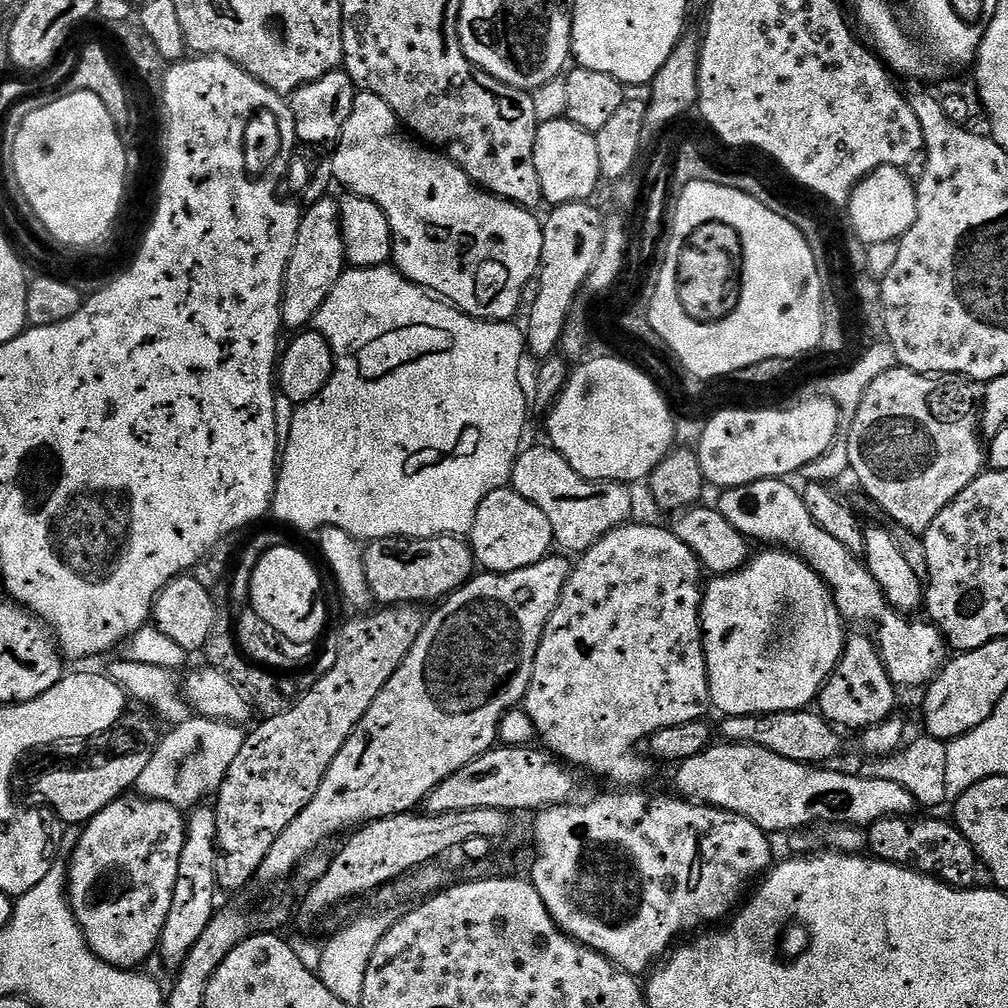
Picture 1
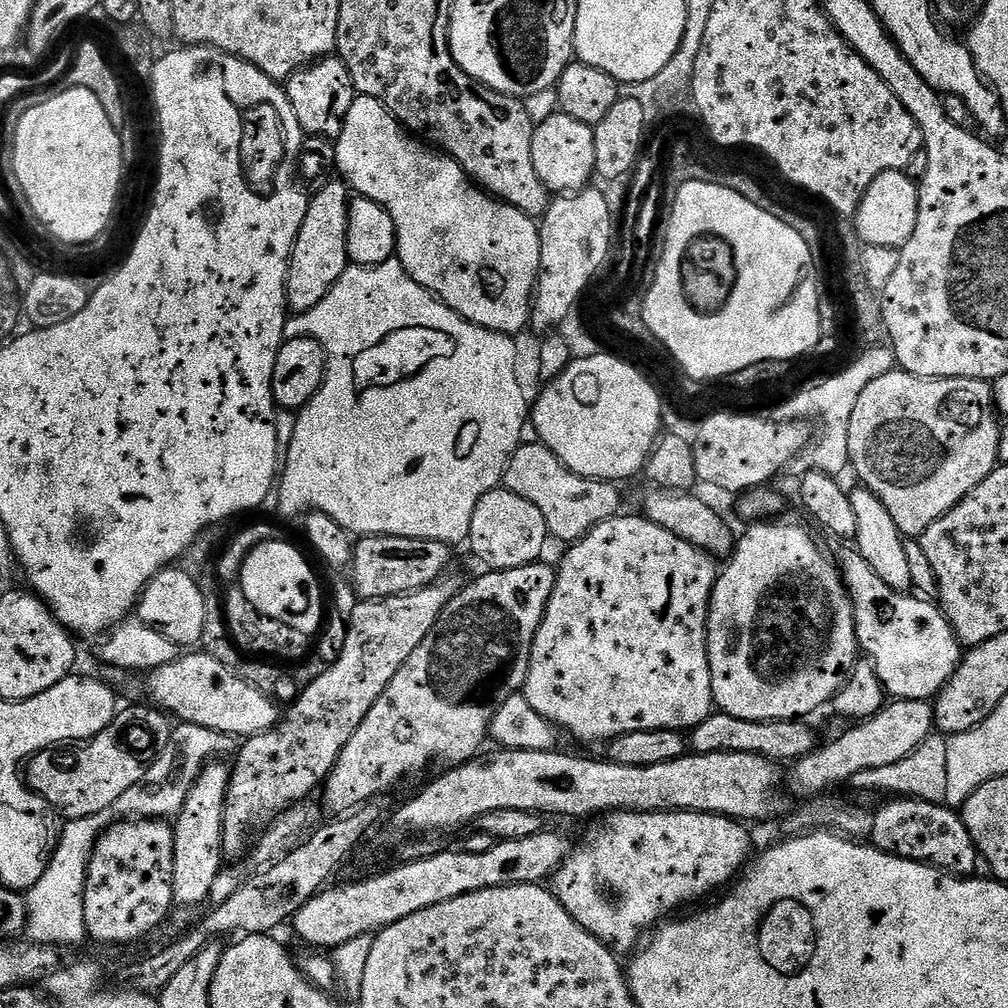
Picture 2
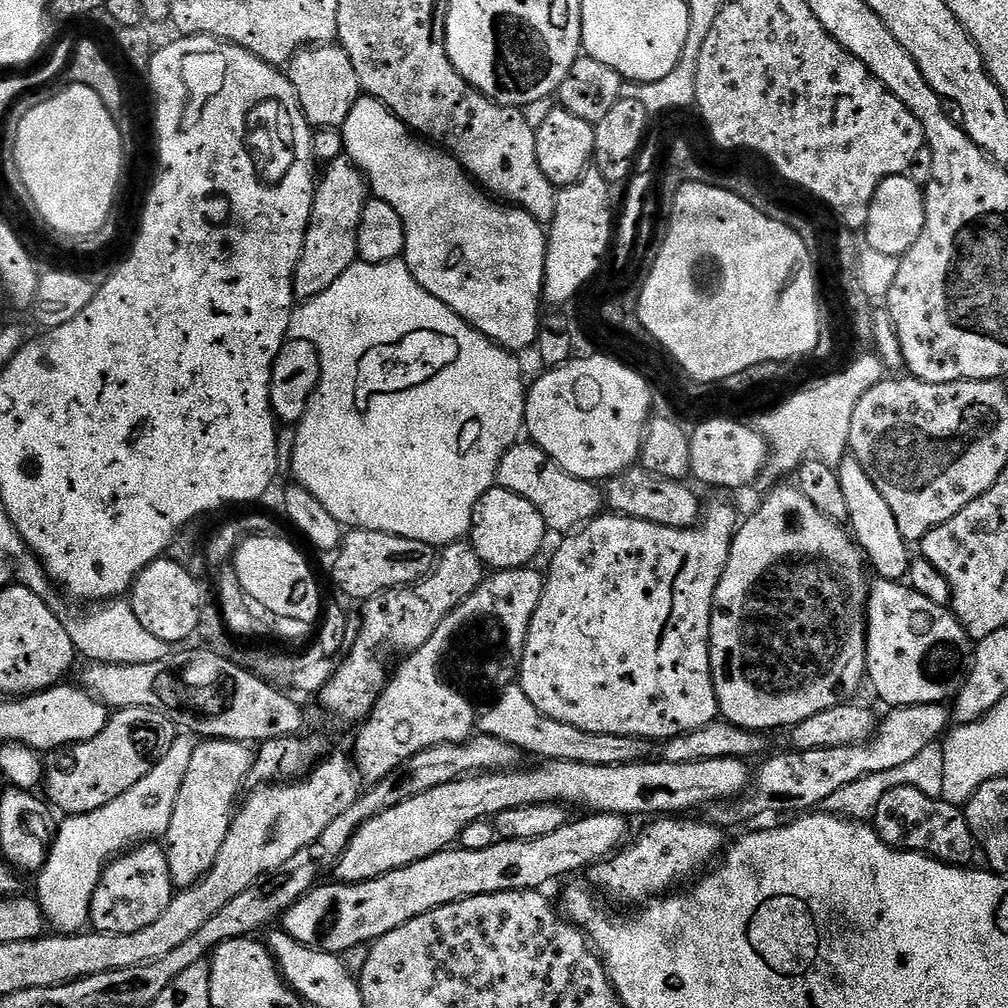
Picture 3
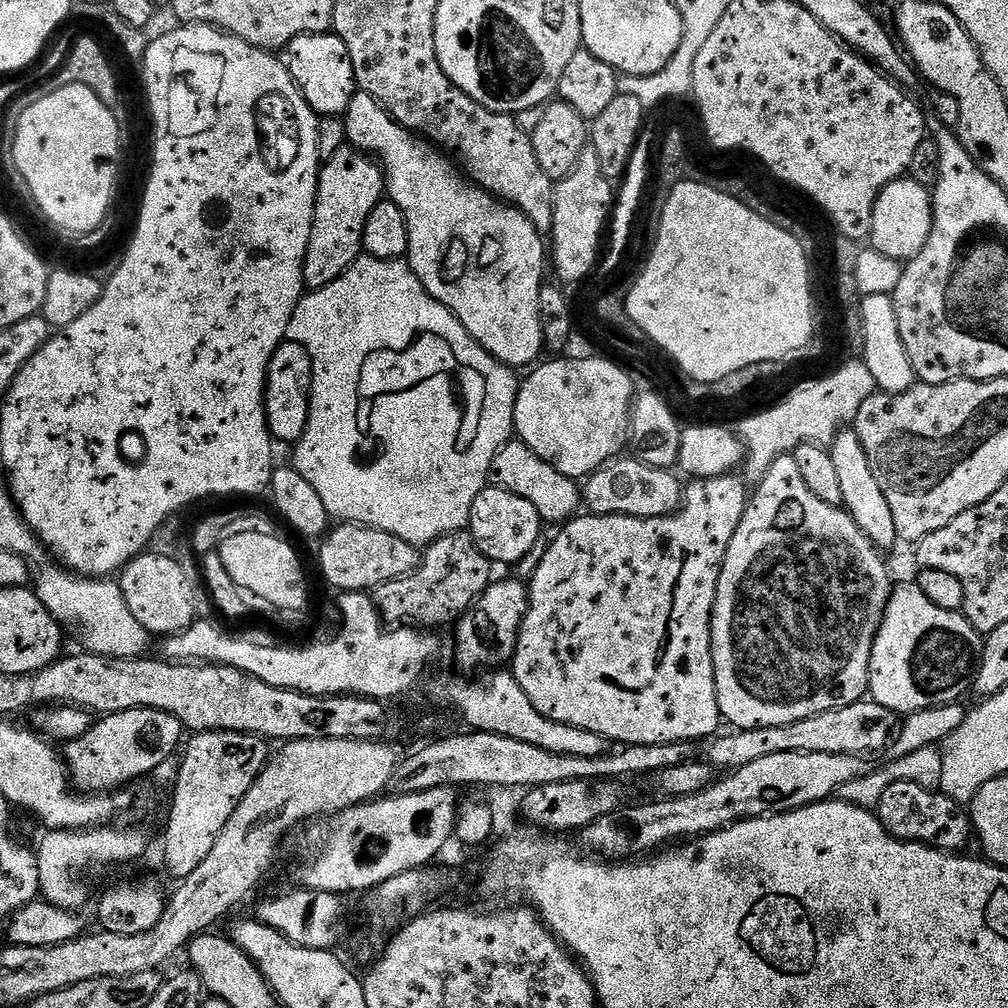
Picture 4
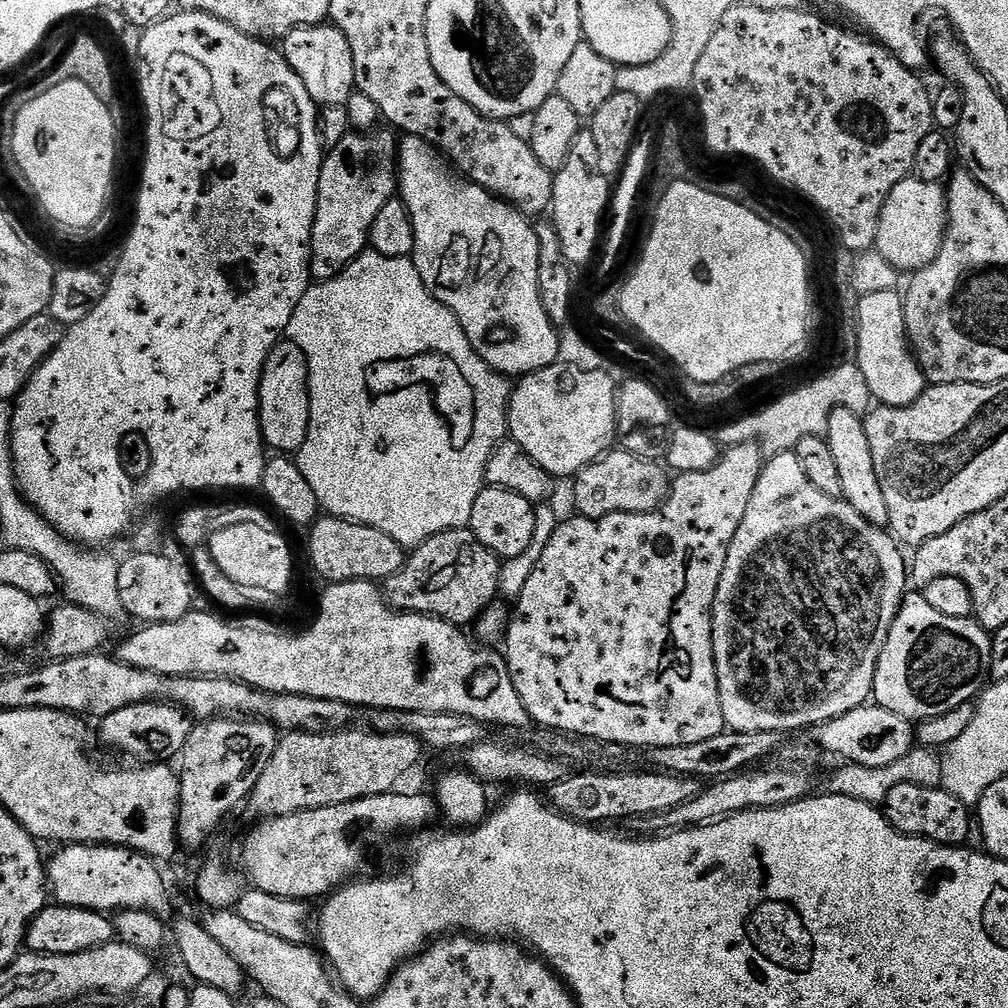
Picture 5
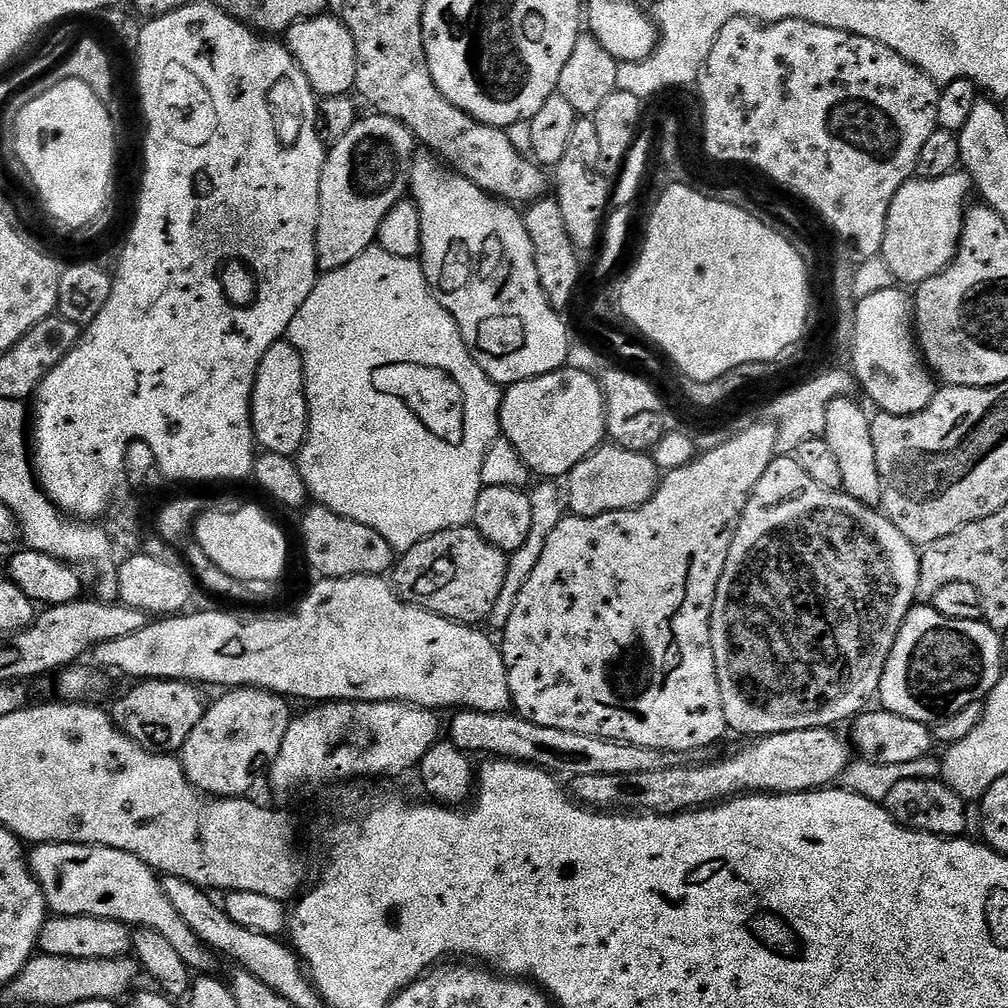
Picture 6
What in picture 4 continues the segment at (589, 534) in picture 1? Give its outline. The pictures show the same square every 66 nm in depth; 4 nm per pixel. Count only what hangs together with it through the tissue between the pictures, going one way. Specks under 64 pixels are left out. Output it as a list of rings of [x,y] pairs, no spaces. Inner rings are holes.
[[[520,439],[509,440],[498,454],[494,454],[494,462],[490,462],[488,479],[491,487],[510,490],[518,494],[518,498],[526,498],[534,510],[538,510],[541,521],[559,525],[567,522],[577,515],[582,508],[582,488],[577,481],[572,480],[566,474],[558,474],[550,462],[542,462],[530,446],[526,446]]]

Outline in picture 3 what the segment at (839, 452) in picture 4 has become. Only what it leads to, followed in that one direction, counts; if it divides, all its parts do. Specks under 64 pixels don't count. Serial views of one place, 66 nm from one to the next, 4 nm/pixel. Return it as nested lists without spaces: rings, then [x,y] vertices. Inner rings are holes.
[[[845,458],[838,466],[842,490],[846,497],[846,506],[850,506],[847,523],[851,535],[864,552],[871,571],[881,580],[903,581],[908,574],[910,555],[909,541],[902,538],[902,530],[898,530],[898,522],[894,518],[886,498],[878,491],[878,486],[870,482],[870,474],[862,470],[862,466],[853,458]]]

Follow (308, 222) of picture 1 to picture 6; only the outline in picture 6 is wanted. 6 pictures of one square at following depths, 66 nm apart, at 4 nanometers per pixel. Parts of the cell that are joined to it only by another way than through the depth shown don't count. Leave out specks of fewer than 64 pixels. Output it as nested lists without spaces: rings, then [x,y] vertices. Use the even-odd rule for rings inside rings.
[[[361,115],[342,138],[342,142],[327,149],[322,166],[322,182],[318,190],[318,230],[316,231],[316,266],[321,273],[333,272],[346,262],[354,262],[358,254],[376,244],[382,218],[394,210],[399,200],[409,195],[412,182],[412,160],[418,151],[418,141],[409,128],[389,116]]]

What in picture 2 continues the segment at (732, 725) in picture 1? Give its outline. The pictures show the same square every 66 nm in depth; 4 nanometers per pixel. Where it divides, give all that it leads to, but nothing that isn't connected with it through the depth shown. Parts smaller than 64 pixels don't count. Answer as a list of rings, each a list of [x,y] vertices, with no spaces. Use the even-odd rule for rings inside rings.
[[[716,710],[707,716],[698,727],[691,729],[690,748],[695,754],[714,754],[715,752],[741,752],[758,754],[773,762],[801,760],[818,746],[818,739],[812,728],[803,719],[798,720],[747,720],[734,718],[730,714]]]

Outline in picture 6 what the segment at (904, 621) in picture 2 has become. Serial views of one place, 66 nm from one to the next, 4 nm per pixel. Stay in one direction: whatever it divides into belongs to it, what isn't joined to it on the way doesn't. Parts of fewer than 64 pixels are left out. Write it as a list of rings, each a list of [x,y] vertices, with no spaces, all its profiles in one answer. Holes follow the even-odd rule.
[[[914,606],[910,614],[906,614],[902,630],[898,630],[894,650],[890,650],[890,658],[882,674],[878,700],[884,703],[881,704],[883,711],[935,726],[947,716],[958,714],[958,710],[970,706],[970,702],[987,701],[994,686],[998,686],[1000,679],[1006,675],[1004,648],[1000,640],[1001,633],[994,631],[984,620],[955,620],[938,614],[938,610],[931,606]]]

